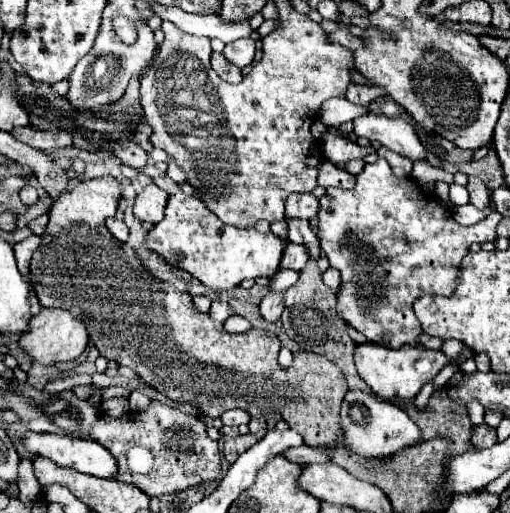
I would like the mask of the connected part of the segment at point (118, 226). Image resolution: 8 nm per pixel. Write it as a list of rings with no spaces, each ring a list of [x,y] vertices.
[[[109,217],[109,219],[107,219],[107,229],[109,229],[119,241],[127,241],[127,237],[129,237],[127,225],[125,225],[123,221],[115,219],[115,217]]]

